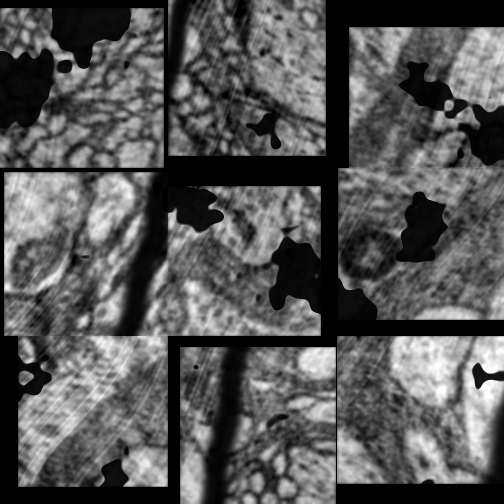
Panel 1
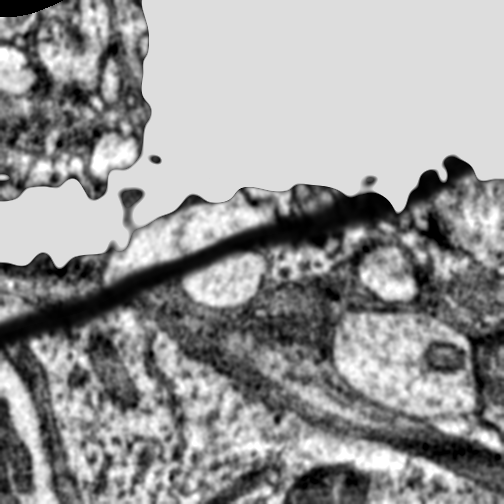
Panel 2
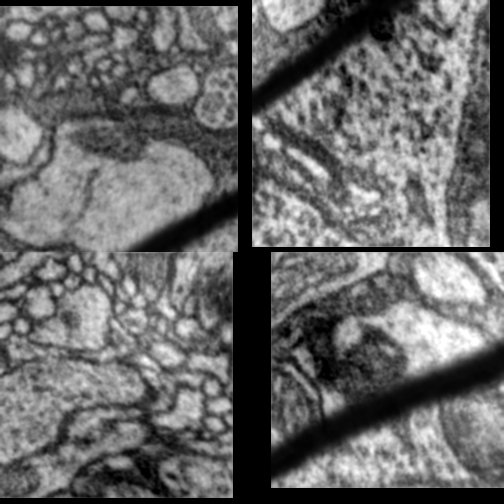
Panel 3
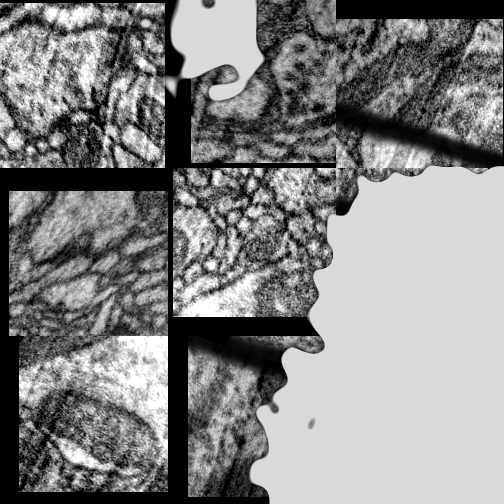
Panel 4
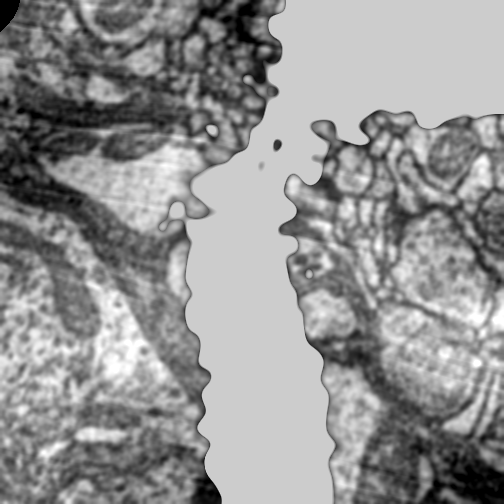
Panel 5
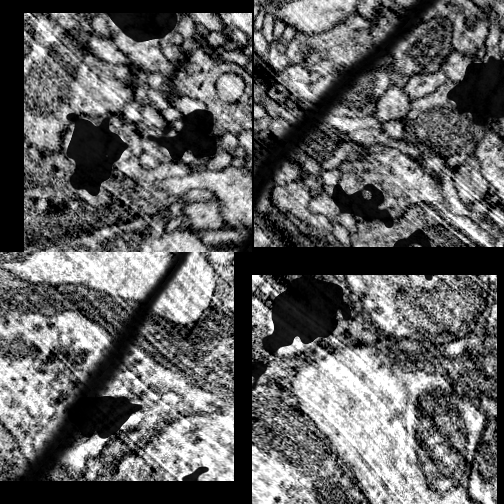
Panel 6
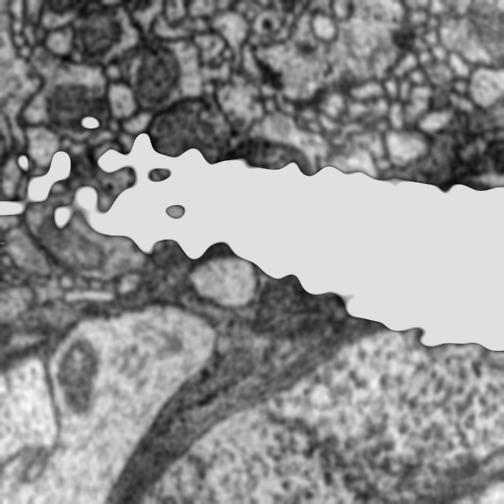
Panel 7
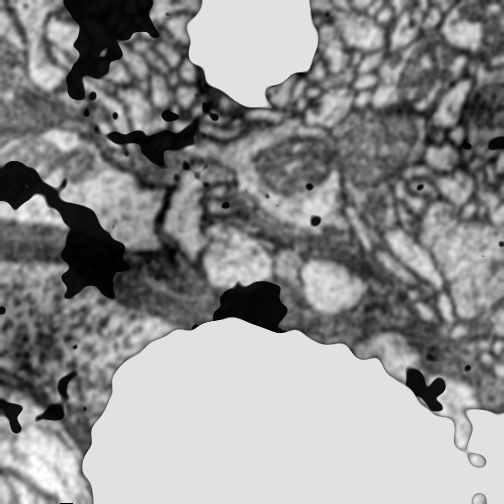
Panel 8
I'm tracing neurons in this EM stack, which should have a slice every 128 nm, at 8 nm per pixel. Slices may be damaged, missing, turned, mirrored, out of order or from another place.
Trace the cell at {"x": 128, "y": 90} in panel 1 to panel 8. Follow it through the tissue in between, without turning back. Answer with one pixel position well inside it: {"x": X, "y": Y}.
{"x": 449, "y": 112}

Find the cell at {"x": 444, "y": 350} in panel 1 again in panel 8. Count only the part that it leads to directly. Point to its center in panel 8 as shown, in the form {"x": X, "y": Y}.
{"x": 237, "y": 264}

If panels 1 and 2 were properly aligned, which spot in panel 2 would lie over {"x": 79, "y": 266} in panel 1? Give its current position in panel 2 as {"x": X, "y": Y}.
{"x": 437, "y": 300}

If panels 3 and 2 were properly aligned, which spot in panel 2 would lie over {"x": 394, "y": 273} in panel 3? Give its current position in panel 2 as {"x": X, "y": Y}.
{"x": 428, "y": 299}

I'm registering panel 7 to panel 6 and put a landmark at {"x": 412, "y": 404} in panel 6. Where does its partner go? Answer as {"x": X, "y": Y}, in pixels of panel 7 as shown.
{"x": 110, "y": 332}

